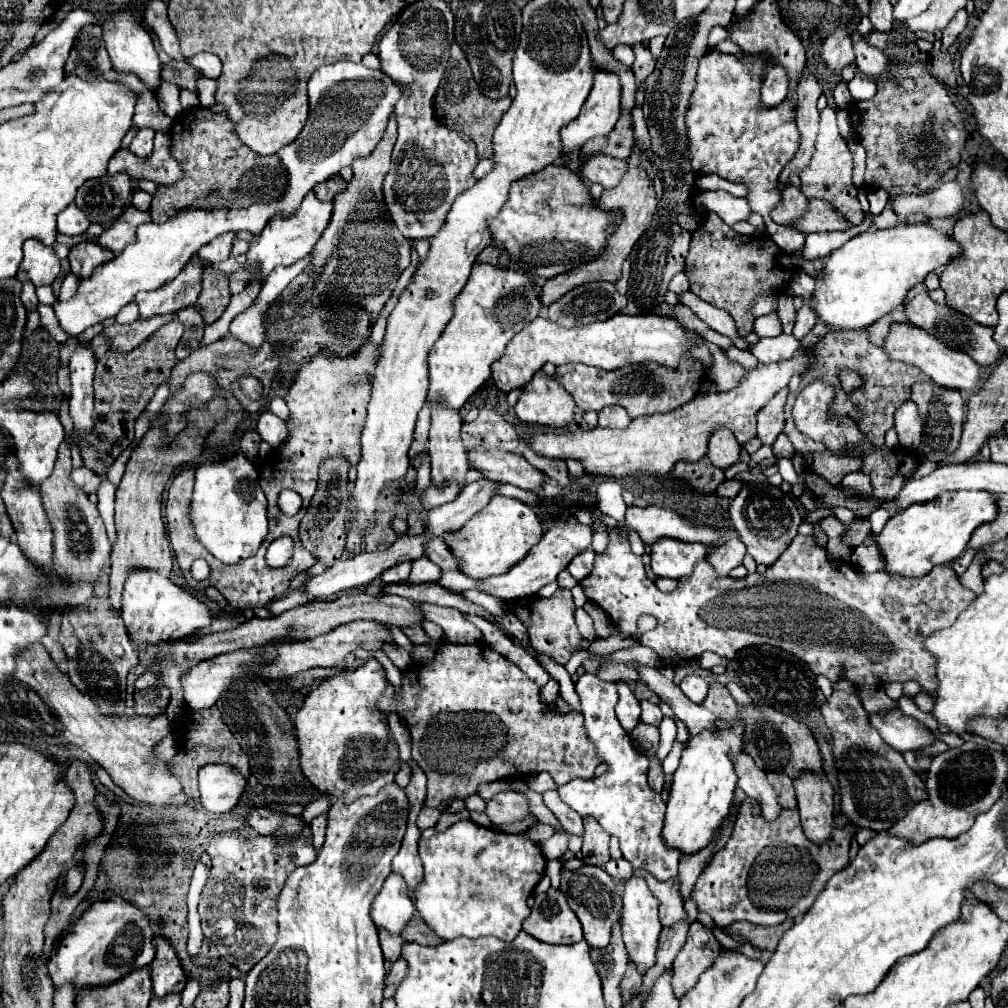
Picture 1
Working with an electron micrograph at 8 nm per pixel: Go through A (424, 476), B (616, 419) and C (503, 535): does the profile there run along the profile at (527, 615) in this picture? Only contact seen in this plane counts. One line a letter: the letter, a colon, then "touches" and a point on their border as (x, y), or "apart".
A: apart
B: apart
C: apart

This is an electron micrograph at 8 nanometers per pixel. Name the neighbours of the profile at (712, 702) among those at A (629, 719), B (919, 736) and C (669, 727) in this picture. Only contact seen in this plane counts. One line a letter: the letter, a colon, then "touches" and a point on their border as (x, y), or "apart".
A: apart
B: apart
C: apart

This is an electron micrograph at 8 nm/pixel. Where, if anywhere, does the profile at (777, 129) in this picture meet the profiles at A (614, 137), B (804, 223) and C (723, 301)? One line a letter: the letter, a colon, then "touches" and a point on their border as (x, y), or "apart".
A: apart
B: touches (798, 230)
C: touches (779, 246)

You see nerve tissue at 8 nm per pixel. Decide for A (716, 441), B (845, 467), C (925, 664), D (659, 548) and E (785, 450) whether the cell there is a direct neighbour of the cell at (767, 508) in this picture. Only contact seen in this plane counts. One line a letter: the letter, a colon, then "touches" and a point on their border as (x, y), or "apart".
A: apart
B: apart
C: touches (784, 550)
D: apart
E: apart

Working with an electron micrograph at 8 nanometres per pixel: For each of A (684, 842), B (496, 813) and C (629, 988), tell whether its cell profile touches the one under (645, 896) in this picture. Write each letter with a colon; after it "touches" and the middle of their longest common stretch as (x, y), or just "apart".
A: apart
B: apart
C: touches (636, 967)

